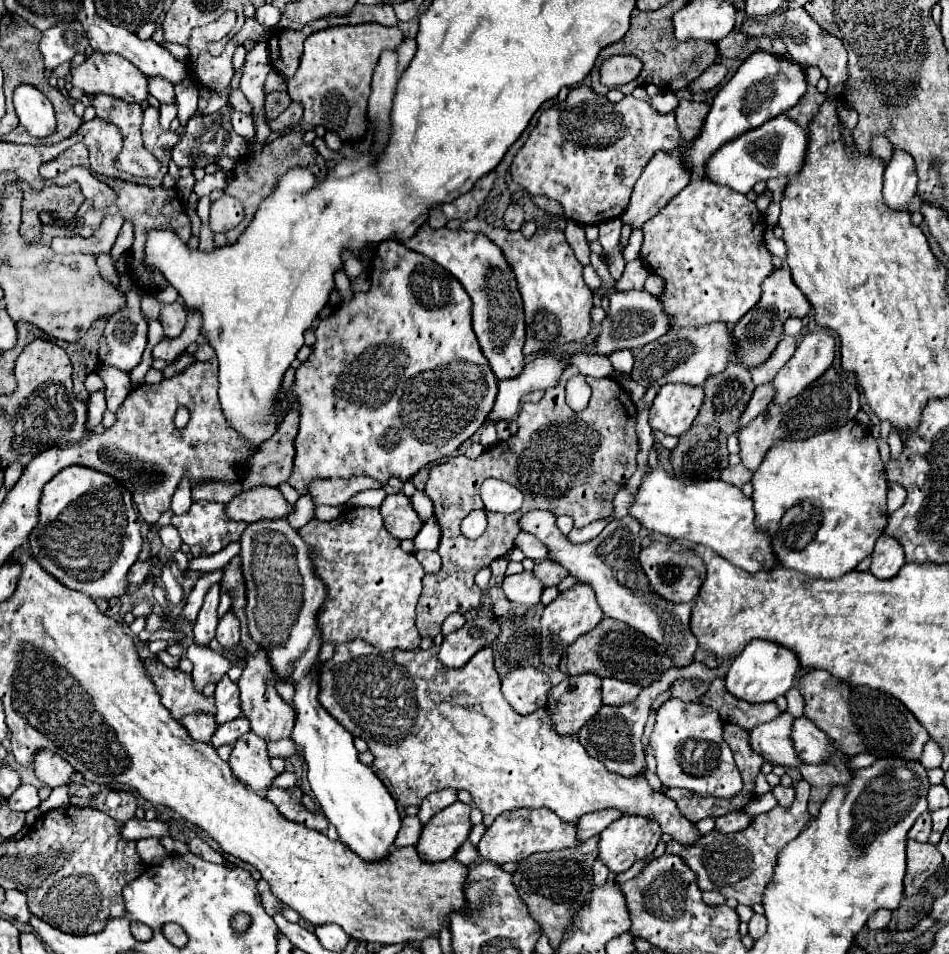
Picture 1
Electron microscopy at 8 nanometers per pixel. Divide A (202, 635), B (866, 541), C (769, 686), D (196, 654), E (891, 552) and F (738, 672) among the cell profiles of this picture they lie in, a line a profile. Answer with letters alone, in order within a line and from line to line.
A
B
C F
D
E

